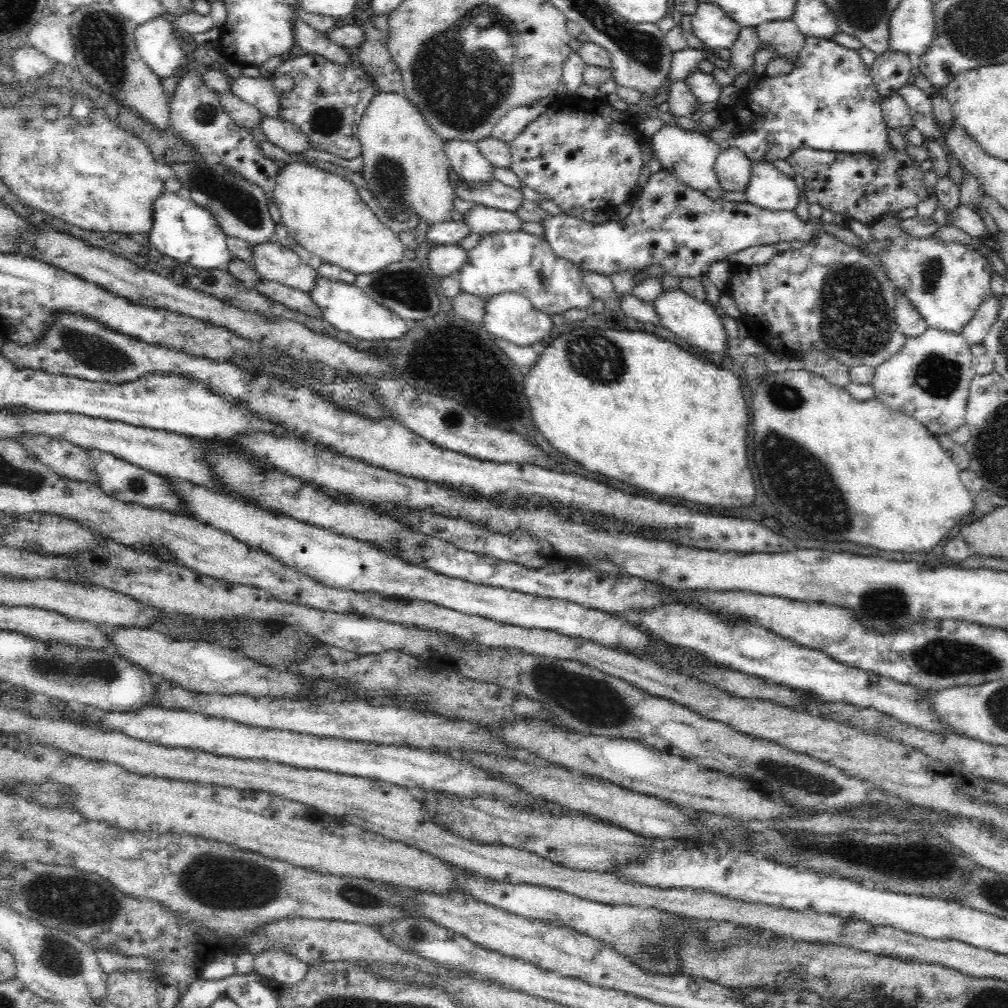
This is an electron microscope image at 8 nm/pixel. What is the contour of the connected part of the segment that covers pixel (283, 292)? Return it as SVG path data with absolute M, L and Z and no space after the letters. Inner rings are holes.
M262 280L254 286L260 294L266 294L268 298L288 306L288 308L294 308L306 316L314 316L314 318L324 318L322 316L322 310L314 304L314 300L310 298L310 294L302 292L302 290L292 290L292 288L286 288L278 282L270 282L270 280Z

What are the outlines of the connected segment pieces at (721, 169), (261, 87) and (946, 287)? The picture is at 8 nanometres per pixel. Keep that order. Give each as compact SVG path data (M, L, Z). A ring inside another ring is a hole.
M724 148L714 166L724 192L746 192L754 162L740 148Z
M240 76L230 82L230 92L244 102L256 106L262 116L280 118L280 96L274 92L274 82L266 78Z
M886 214L868 224L876 240L890 240L890 248L880 252L876 258L884 264L884 274L890 280L896 294L904 294L910 304L926 320L928 328L948 330L962 334L962 328L972 320L974 312L988 298L994 296L990 280L994 274L992 264L972 246L960 242L944 242L934 236L912 238L900 226L898 216Z

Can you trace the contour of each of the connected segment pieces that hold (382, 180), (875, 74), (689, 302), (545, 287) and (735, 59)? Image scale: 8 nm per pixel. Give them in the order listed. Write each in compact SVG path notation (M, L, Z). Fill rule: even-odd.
M378 92L372 102L368 104L362 122L360 122L360 144L362 144L362 158L364 158L364 180L366 180L366 190L370 190L370 194L378 200L384 202L386 206L392 208L394 216L400 218L408 218L412 212L416 212L416 216L420 218L420 222L424 220L428 226L430 224L442 224L442 222L452 222L452 210L454 210L454 186L448 178L448 168L450 162L446 158L444 152L444 144L446 140L440 138L440 134L436 134L426 122L424 116L420 114L420 110L404 98L404 94L398 92Z
M884 52L880 58L876 58L870 76L880 92L880 96L888 98L892 94L896 94L900 90L900 86L908 84L910 74L916 66L916 60L912 60L906 54L898 54L898 52Z
M662 290L660 296L652 302L654 310L662 322L664 328L668 328L670 332L674 332L678 338L682 338L684 342L698 346L700 350L708 350L710 352L720 352L726 354L726 330L720 318L720 312L716 308L712 308L706 300L696 300L690 294L686 294L684 290Z
M496 232L496 234L486 234L470 252L468 252L468 262L456 272L456 278L460 280L462 292L468 292L472 296L478 296L480 300L488 302L494 296L500 296L504 292L516 292L532 302L532 306L544 314L564 314L570 308L586 308L592 310L590 304L594 300L594 294L586 288L582 270L564 258L558 258L554 250L550 248L548 240L544 236L534 236L522 232Z
M742 28L738 40L730 48L730 70L736 72L736 76L750 72L756 66L756 52L760 48L760 40L756 34L756 28Z

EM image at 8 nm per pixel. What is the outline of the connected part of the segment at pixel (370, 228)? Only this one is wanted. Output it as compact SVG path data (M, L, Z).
M292 162L278 174L274 198L282 214L282 224L294 234L304 250L312 256L320 256L322 262L340 266L358 276L406 260L406 248L398 234L384 226L366 202L362 202L358 188L338 174Z

